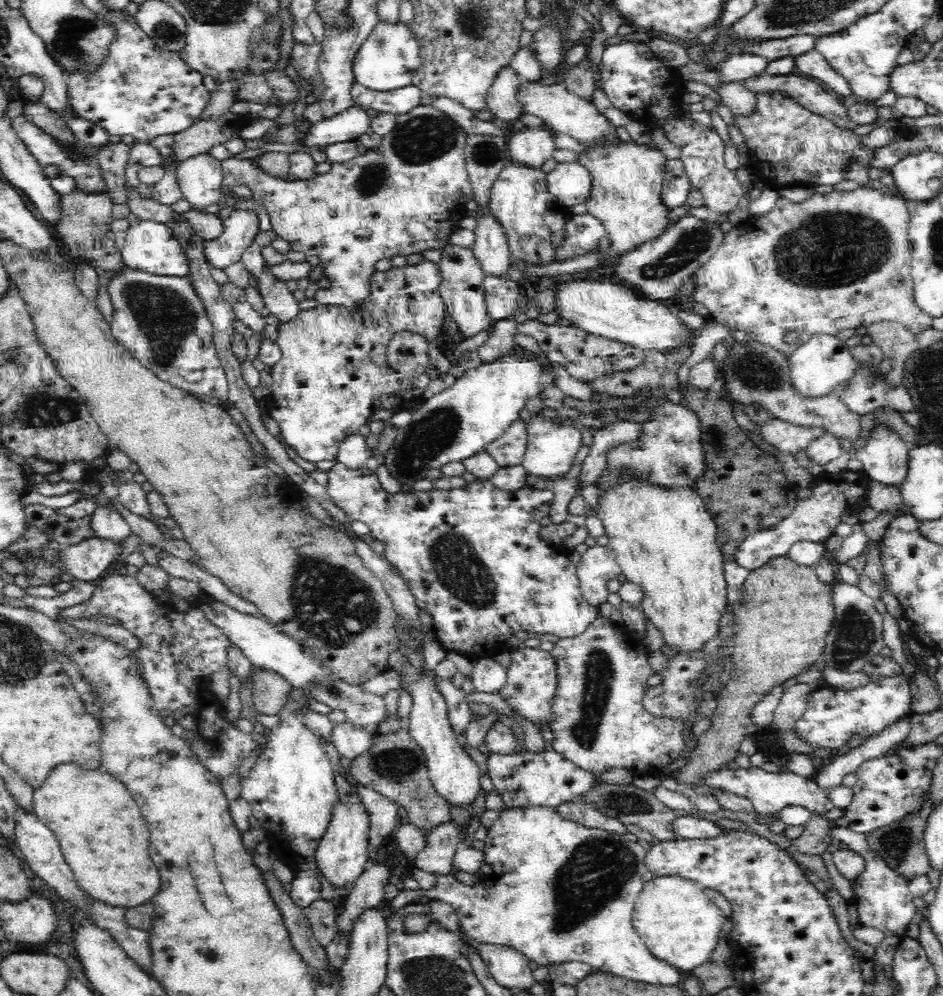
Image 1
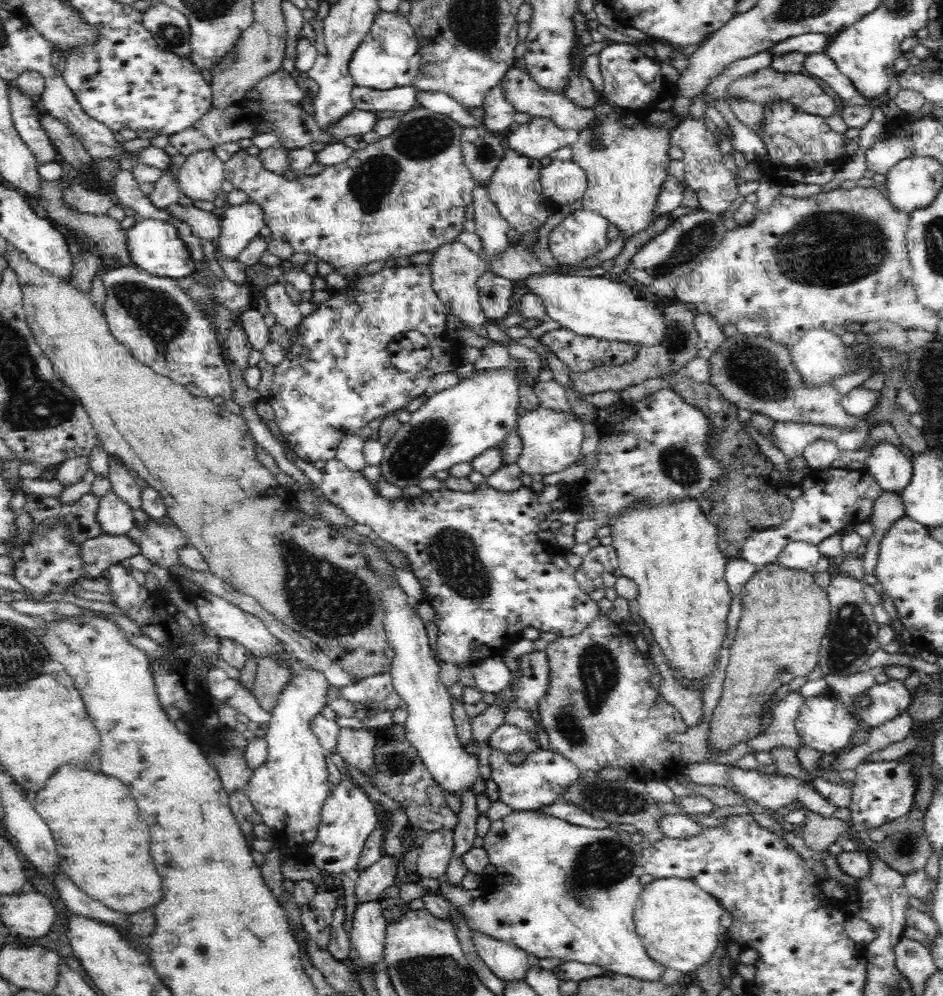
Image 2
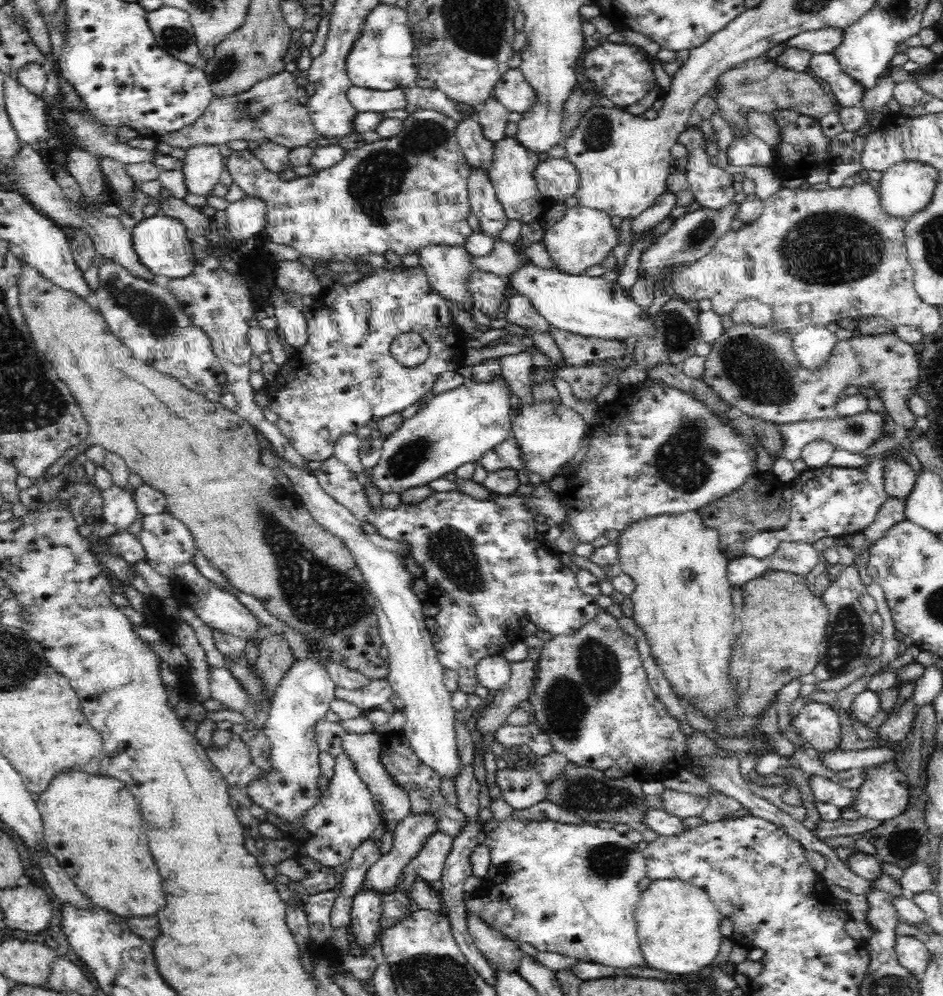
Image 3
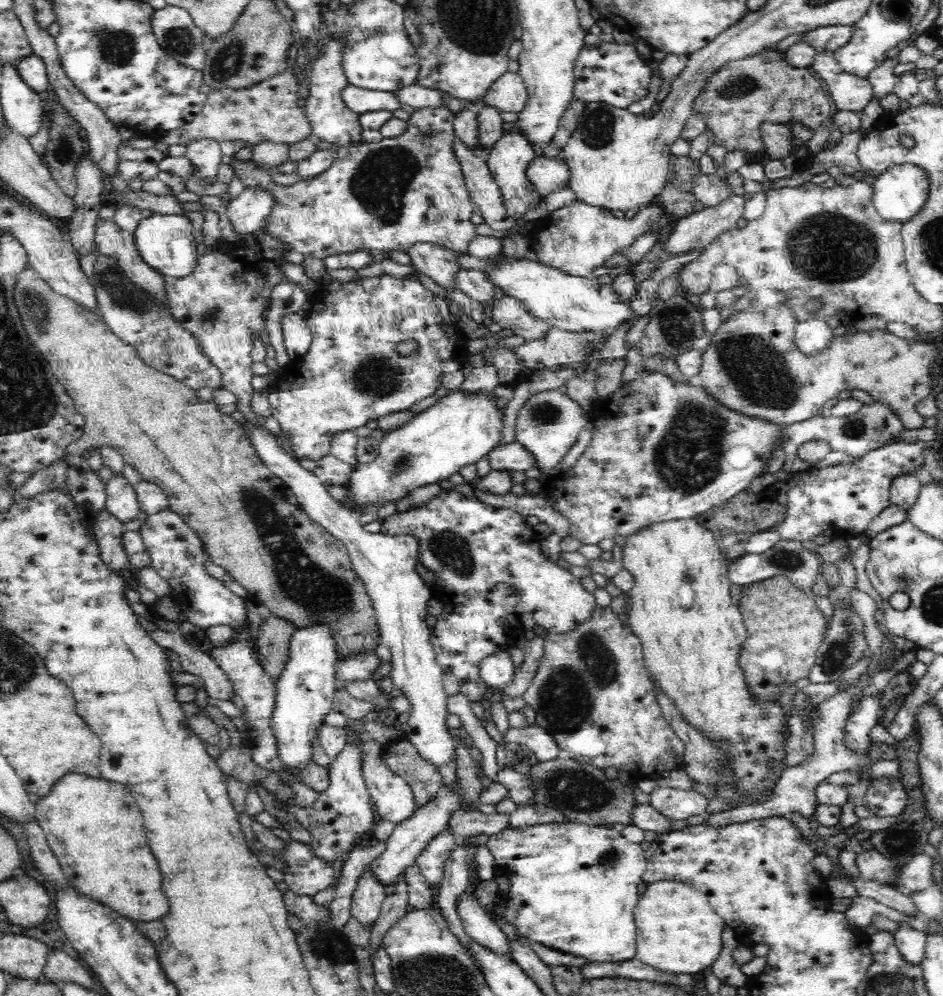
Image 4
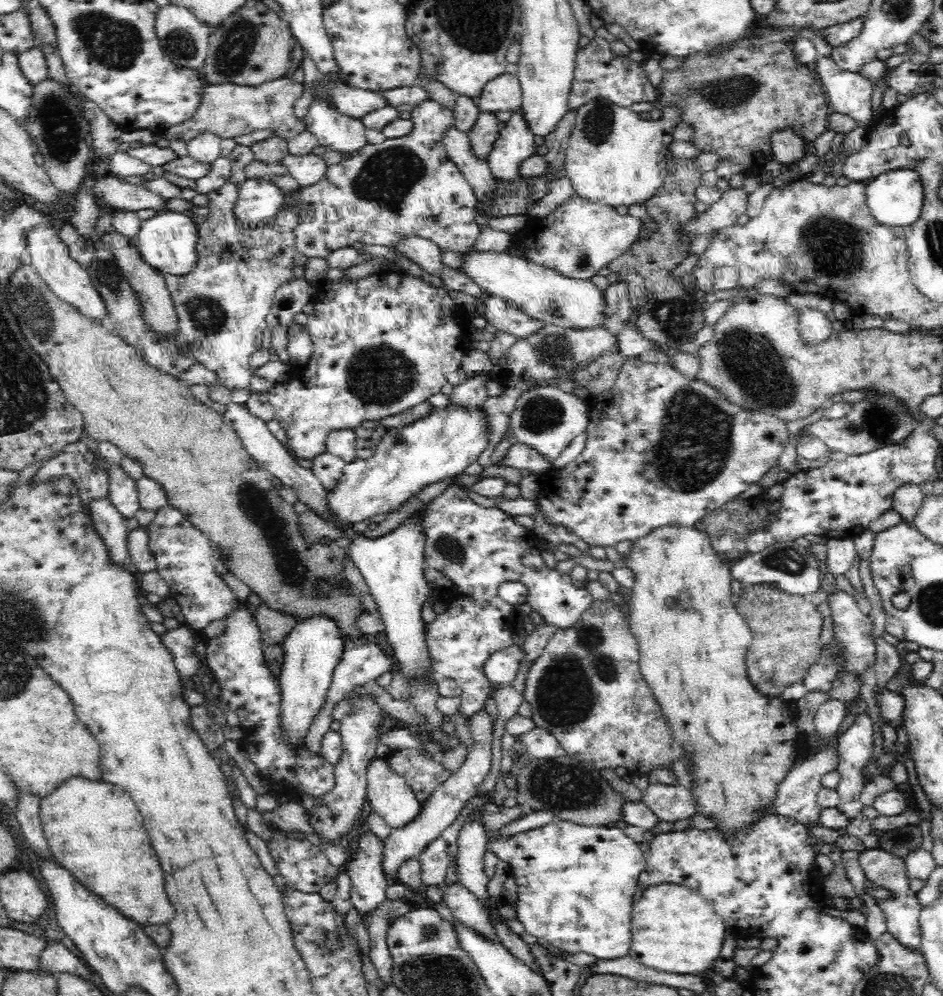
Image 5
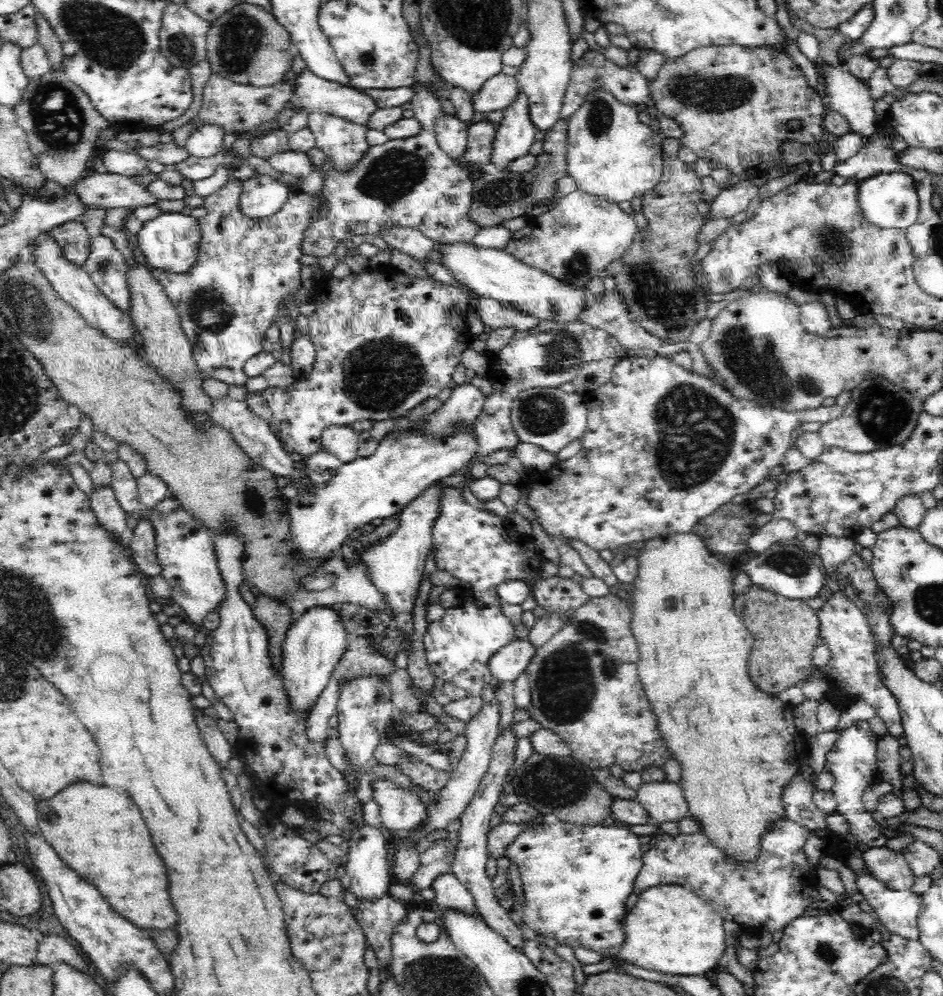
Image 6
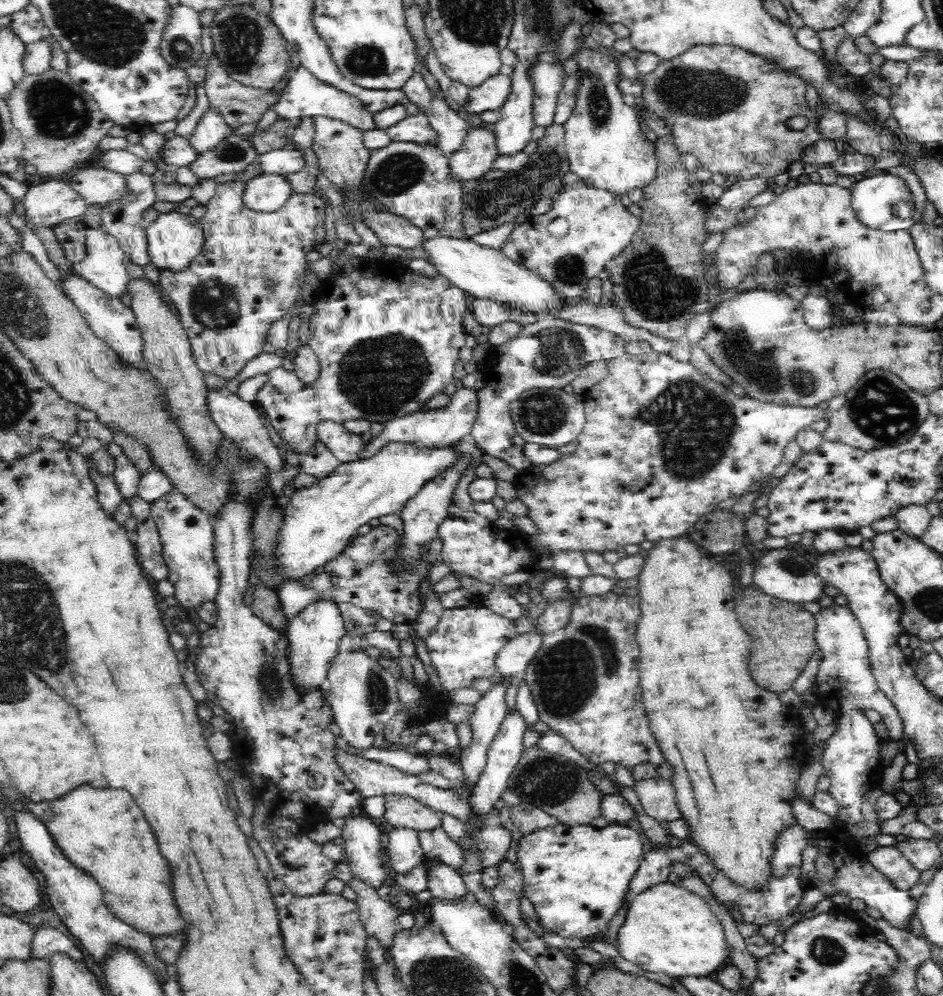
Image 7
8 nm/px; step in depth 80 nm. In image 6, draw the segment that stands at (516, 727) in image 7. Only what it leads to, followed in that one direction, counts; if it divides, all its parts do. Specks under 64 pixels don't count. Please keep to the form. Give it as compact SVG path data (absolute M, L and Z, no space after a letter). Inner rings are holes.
M515 723L508 724L503 732L497 737L494 746L492 746L492 758L486 774L480 780L480 786L476 788L472 800L468 803L464 812L461 814L461 825L459 828L459 835L457 838L457 849L455 850L455 857L451 864L451 872L455 877L464 883L464 886L470 891L474 897L474 902L478 913L482 915L487 921L487 925L494 927L495 930L512 944L512 947L520 948L522 950L522 931L512 921L508 912L505 912L504 907L500 905L500 901L496 900L494 888L492 888L492 881L486 874L486 865L488 860L488 849L485 848L485 836L488 835L490 829L490 816L494 810L494 806L499 800L502 785L508 785L506 775L514 762L514 747L518 742L518 737L512 735L511 726Z

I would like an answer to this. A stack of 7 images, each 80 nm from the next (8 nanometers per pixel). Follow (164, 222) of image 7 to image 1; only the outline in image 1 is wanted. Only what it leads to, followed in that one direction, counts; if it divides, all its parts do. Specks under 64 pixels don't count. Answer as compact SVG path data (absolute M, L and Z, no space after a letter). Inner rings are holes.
M139 219L121 236L121 254L127 268L142 270L158 276L186 277L189 271L188 259L183 246L174 238L172 229L164 223Z

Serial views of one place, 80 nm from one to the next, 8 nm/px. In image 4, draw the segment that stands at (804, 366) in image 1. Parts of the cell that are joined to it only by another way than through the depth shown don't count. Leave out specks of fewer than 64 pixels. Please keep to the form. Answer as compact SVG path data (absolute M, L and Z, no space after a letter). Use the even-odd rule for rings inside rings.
M810 315L808 322L802 322L795 327L795 345L804 354L822 350L832 342L832 338L832 329L818 315Z

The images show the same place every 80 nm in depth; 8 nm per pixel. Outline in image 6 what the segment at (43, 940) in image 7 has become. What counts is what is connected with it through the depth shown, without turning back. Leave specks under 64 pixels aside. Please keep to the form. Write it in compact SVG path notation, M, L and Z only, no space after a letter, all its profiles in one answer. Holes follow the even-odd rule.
M54 934L42 936L34 964L53 966L60 962L71 964L72 967L79 968L80 971L88 972L88 964L84 960L84 956L70 942L66 942L60 936L54 936Z

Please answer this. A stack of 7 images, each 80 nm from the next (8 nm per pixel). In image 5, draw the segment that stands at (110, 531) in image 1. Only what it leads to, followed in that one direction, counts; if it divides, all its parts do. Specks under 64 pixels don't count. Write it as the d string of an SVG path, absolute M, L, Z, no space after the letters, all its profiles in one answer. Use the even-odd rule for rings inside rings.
M112 465L109 476L109 496L112 505L116 507L124 519L135 517L136 512L140 510L137 482L128 477L120 465Z

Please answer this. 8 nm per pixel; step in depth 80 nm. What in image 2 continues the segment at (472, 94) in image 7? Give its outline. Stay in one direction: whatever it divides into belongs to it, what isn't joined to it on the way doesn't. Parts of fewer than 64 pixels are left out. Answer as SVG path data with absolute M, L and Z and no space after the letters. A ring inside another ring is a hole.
M513 66L507 70L500 83L501 92L503 92L504 100L513 106L517 112L524 112L532 116L549 116L559 124L563 130L576 130L580 133L584 128L588 128L590 124L596 122L596 115L594 115L593 108L579 108L572 99L564 94L556 94L556 92L549 92L540 88L528 73L522 72L520 67Z

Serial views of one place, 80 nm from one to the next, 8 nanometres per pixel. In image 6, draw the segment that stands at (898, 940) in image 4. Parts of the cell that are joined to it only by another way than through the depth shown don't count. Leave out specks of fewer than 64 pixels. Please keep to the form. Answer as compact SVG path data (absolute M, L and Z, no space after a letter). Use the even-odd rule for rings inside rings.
M865 864L860 874L856 874L856 886L886 930L906 940L919 940L917 918L920 912L920 895L912 892L912 889L890 890L883 882L871 876Z

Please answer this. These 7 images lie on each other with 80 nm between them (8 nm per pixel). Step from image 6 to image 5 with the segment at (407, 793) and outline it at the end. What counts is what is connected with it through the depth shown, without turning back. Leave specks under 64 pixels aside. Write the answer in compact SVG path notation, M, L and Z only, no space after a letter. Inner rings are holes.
M376 756L367 766L367 802L392 829L414 820L422 806L406 779Z

